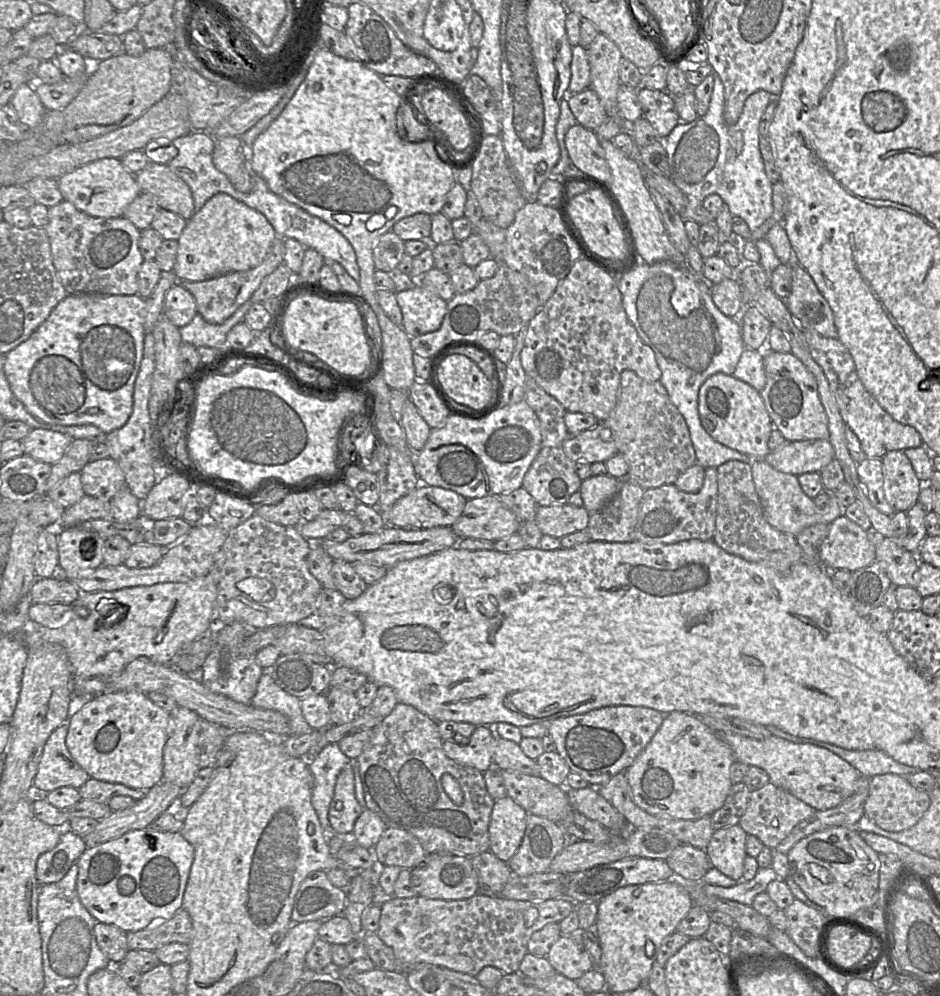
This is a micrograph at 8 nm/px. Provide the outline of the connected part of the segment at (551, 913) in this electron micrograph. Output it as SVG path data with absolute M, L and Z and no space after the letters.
M482 894L461 900L429 899L416 895L411 898L391 897L380 908L376 933L393 949L397 959L410 964L429 963L476 977L485 966L496 967L504 974L518 972L523 957L528 953L531 935L549 923L561 922L575 909L575 904L568 899L523 901Z

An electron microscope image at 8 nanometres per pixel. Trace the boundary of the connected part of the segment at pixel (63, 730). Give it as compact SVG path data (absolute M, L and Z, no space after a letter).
M65 721L47 739L33 781L34 793L46 794L61 787L79 789L90 779L67 748L68 728L69 721Z

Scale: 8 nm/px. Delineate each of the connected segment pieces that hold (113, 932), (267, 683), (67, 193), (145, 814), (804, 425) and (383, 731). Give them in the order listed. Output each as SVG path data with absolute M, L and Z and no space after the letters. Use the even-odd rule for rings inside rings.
M97 922L94 927L97 944L112 964L122 963L129 948L127 933L113 924Z
M267 670L259 680L252 705L256 708L276 710L284 714L289 720L290 736L300 736L313 731L303 717L301 699L279 687Z
M103 158L83 165L64 174L57 182L63 200L92 217L121 217L126 207L141 193L135 176L116 158Z
M161 781L151 788L135 805L111 812L99 820L96 828L82 836L88 848L96 847L133 830L149 828L162 814L168 811L175 799L181 797L183 788Z
M768 352L764 356L766 385L759 392L766 410L786 441L829 440L828 418L814 375L791 352Z
M398 702L373 729L371 741L357 758L366 806L382 819L387 828L401 829L416 837L426 854L473 857L489 850L489 826L496 800L488 792L481 771L446 755L437 724L415 707ZM444 774L450 774L458 781L464 795L462 804L455 804L445 792L441 781Z

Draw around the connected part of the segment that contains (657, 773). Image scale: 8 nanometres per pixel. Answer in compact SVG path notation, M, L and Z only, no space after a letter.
M674 711L664 720L644 750L627 769L634 802L646 812L673 819L698 820L721 808L733 786L731 766L735 757L731 747L694 714Z

